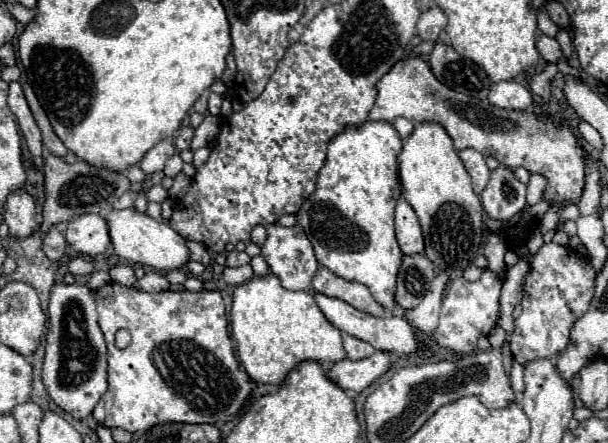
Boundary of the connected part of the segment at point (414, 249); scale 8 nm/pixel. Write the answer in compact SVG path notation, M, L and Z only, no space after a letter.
M403 196L395 206L395 232L403 254L423 254L423 234L419 218Z

